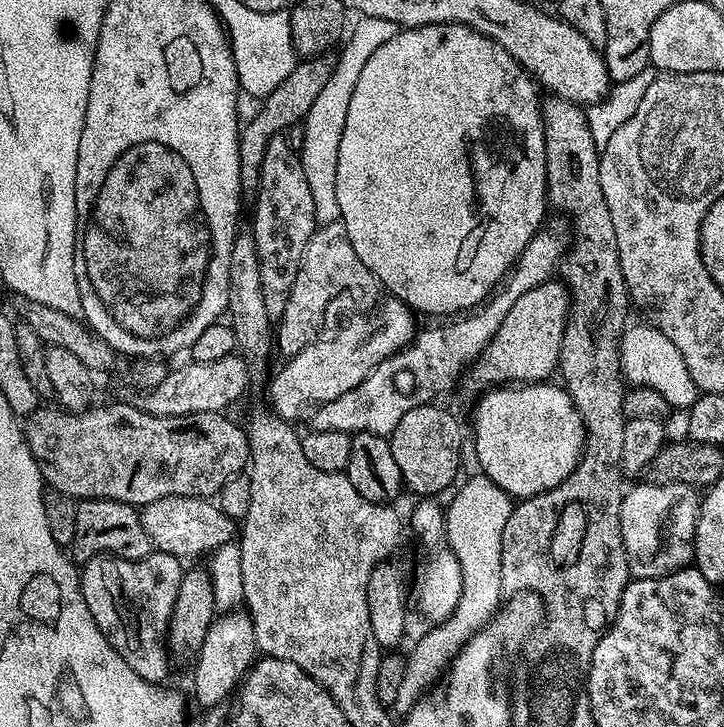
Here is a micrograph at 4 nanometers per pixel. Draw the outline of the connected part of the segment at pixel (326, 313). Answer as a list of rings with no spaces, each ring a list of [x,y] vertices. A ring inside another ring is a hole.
[[[341,220],[319,225],[310,242],[306,242],[306,250],[302,250],[302,262],[290,290],[290,302],[286,302],[286,310],[275,325],[275,351],[287,358],[306,350],[306,346],[325,335],[324,324],[339,325],[349,318],[367,314],[376,307],[381,296],[376,273],[362,266],[362,258],[354,254],[350,234],[346,234]]]

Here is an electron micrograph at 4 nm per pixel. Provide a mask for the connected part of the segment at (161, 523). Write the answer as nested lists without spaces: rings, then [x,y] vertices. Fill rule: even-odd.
[[[171,496],[150,502],[143,505],[140,517],[146,534],[150,534],[153,549],[179,556],[184,562],[191,556],[207,557],[222,545],[233,543],[238,532],[235,519],[228,517],[216,502],[199,496]]]

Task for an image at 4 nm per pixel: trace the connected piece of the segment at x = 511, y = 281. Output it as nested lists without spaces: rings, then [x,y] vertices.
[[[549,219],[522,249],[520,259],[503,285],[505,288],[501,287],[495,293],[496,297],[493,295],[487,302],[481,303],[471,314],[453,319],[456,320],[453,324],[428,328],[425,332],[424,329],[417,331],[407,348],[382,361],[366,379],[354,386],[354,390],[346,390],[346,394],[319,405],[311,413],[311,427],[315,430],[338,430],[349,434],[369,432],[391,437],[394,426],[402,422],[402,414],[407,414],[414,406],[433,403],[440,398],[436,396],[450,391],[459,380],[461,383],[466,370],[472,367],[486,346],[490,346],[494,334],[498,334],[502,320],[510,314],[510,306],[514,306],[526,290],[534,290],[534,286],[557,275],[570,248],[570,224],[567,219],[556,219],[560,220]]]

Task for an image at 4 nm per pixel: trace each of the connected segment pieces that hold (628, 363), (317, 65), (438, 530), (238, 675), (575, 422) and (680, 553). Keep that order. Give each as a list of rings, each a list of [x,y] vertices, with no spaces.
[[[635,324],[624,329],[624,337],[620,340],[620,367],[625,381],[638,388],[658,390],[658,394],[666,398],[669,409],[691,408],[696,401],[698,389],[694,378],[690,378],[690,370],[686,370],[686,358],[682,358],[678,346],[674,346],[674,342],[670,342],[662,330],[651,324]]]
[[[328,54],[301,59],[290,72],[289,77],[272,90],[270,95],[263,97],[258,112],[240,129],[239,138],[239,180],[241,191],[255,193],[260,186],[262,159],[272,137],[283,133],[284,128],[299,125],[306,113],[318,98],[319,91],[326,86],[327,79],[333,73],[335,59]]]
[[[421,497],[410,516],[410,524],[415,536],[420,539],[422,552],[425,556],[422,564],[416,570],[416,596],[414,592],[414,600],[418,602],[418,608],[421,614],[428,620],[429,623],[437,624],[446,621],[450,614],[454,612],[454,608],[458,604],[458,599],[461,597],[462,590],[462,574],[461,567],[458,565],[458,560],[453,554],[452,548],[448,544],[448,536],[445,533],[445,509],[439,504],[437,499],[433,497]]]
[[[236,610],[217,617],[207,631],[195,661],[194,694],[202,708],[210,709],[227,699],[239,687],[257,656],[257,638],[252,619],[246,612]]]
[[[537,382],[497,386],[481,395],[472,416],[470,436],[477,446],[479,471],[492,479],[511,498],[537,496],[558,486],[578,466],[584,452],[584,423],[567,388],[559,383]]]
[[[643,482],[637,488],[629,487],[624,493],[620,525],[622,546],[626,550],[629,573],[637,580],[662,578],[689,567],[696,554],[696,523],[700,513],[701,493],[689,484],[653,484]]]

